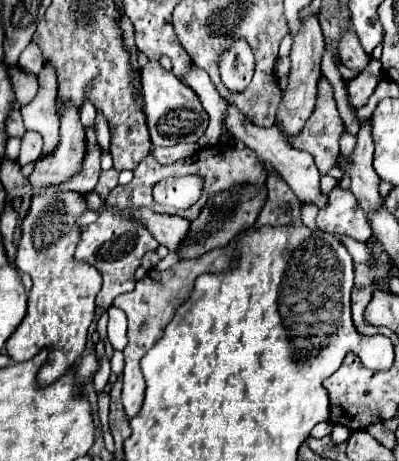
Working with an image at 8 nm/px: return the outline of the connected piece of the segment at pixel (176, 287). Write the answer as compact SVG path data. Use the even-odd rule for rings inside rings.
M201 257L191 259L191 261L179 261L173 267L169 267L167 271L151 269L151 271L147 271L147 275L141 281L137 281L137 285L131 293L123 293L123 295L115 297L115 301L113 301L113 305L123 309L129 319L129 345L123 349L125 373L123 373L123 393L121 393L121 403L123 403L125 415L129 419L133 419L141 411L143 397L145 397L145 379L143 379L141 367L139 367L139 361L161 339L163 329L173 319L175 309L191 295L193 281L197 279L199 273L203 273Z

